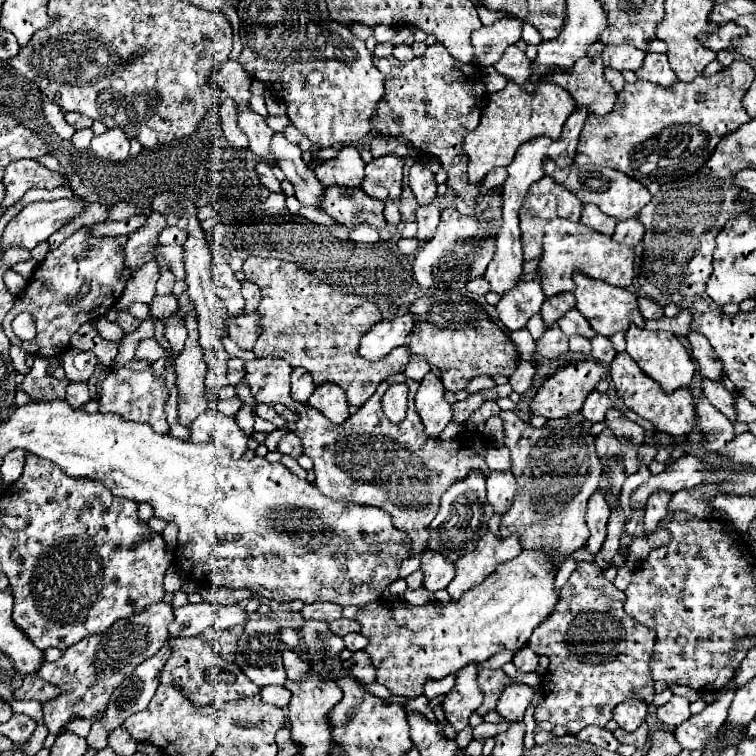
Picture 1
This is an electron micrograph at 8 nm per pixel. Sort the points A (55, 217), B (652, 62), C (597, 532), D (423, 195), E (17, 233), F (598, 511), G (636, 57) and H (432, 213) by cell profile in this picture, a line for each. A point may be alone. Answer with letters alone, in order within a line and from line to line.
A E
B
C F
D
G
H

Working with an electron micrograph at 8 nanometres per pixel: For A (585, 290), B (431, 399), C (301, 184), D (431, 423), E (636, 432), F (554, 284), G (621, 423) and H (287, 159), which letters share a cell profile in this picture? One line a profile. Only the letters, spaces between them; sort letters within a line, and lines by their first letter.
A
B D
C H
E G
F

